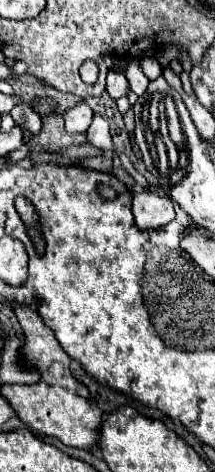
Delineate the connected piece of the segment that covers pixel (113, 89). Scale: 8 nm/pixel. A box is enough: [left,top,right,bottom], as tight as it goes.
[107,71,129,99]

